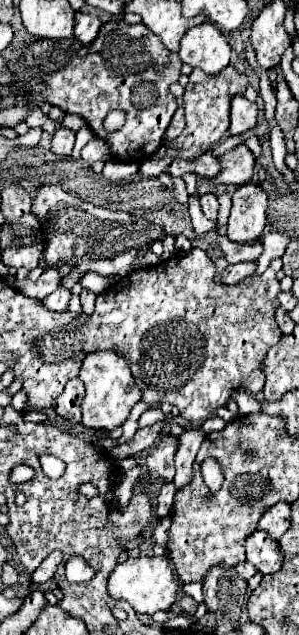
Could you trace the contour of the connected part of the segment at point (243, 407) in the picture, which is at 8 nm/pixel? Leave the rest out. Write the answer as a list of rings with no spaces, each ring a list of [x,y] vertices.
[[[234,391],[234,401],[238,403],[238,413],[240,415],[248,415],[248,413],[256,413],[260,411],[260,401],[254,399],[250,393],[246,391]]]

